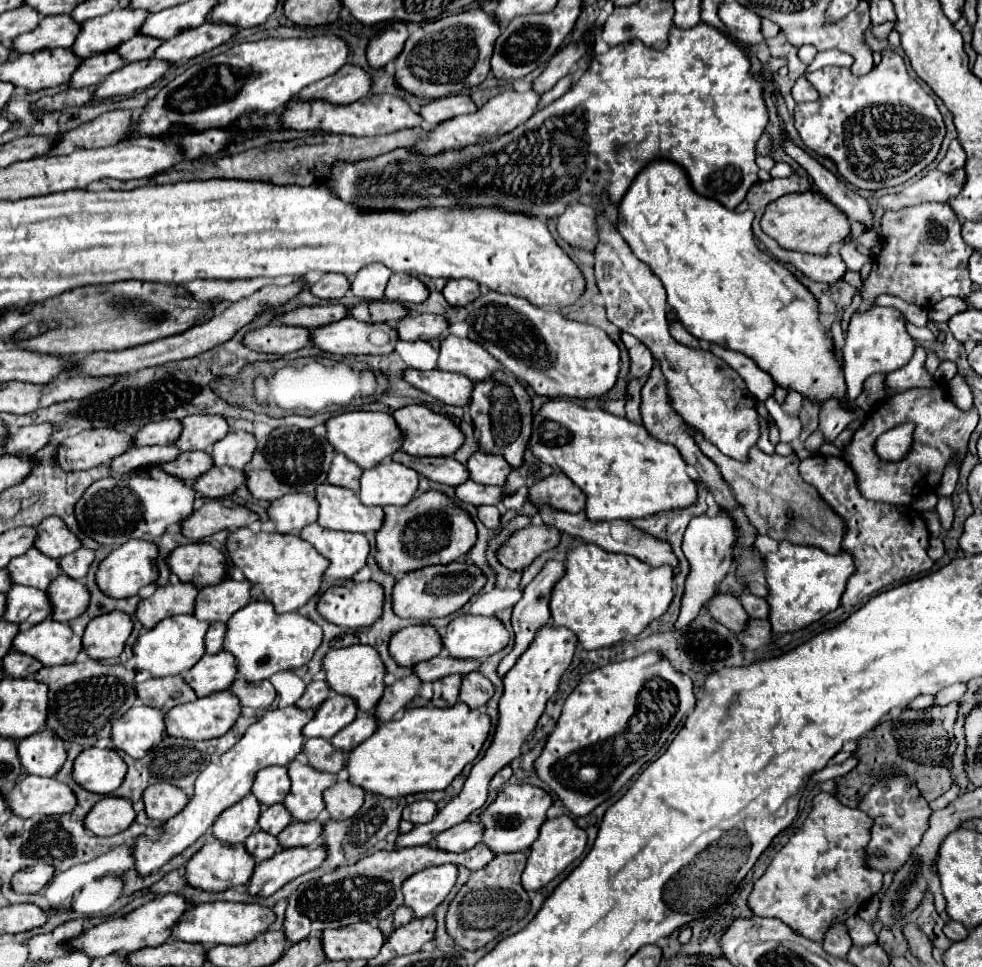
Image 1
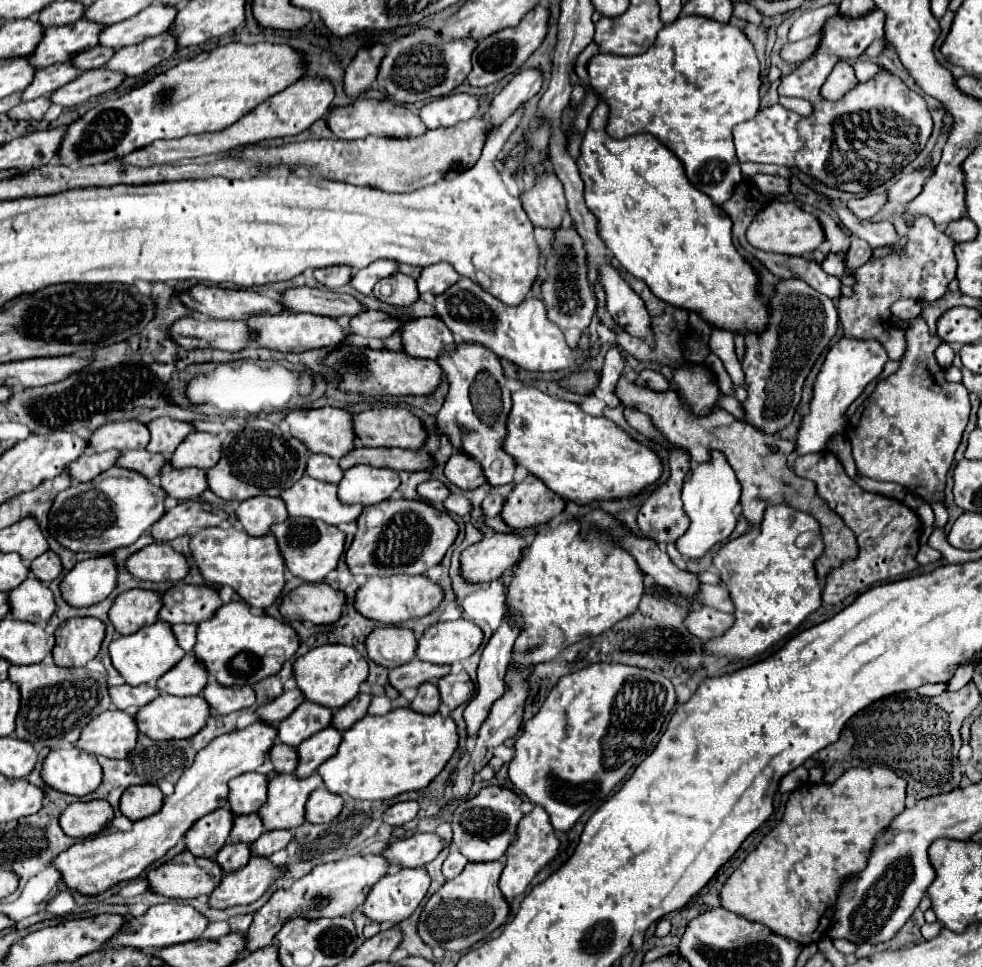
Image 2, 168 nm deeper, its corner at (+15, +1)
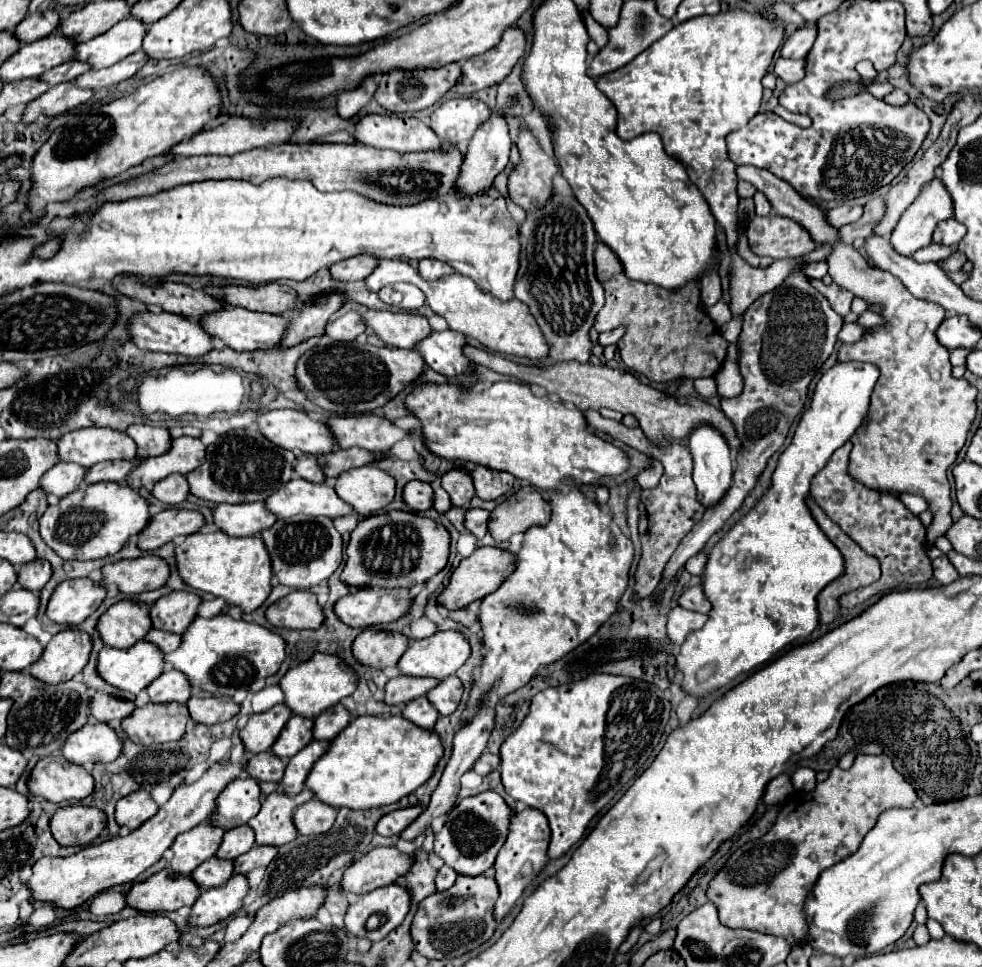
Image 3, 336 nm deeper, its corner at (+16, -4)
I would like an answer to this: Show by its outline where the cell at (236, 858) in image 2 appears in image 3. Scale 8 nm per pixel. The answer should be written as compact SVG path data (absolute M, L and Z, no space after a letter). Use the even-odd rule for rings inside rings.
M208 859L204 861L200 867L196 867L196 871L190 873L190 877L196 881L196 885L200 889L212 889L212 887L220 887L224 881L228 881L232 877L232 861L228 859Z

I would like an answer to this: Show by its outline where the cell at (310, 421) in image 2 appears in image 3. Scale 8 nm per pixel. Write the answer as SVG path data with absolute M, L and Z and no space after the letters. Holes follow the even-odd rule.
M276 409L258 415L260 433L274 445L288 451L302 451L322 455L334 449L332 433L324 427L324 421L310 419L304 411Z

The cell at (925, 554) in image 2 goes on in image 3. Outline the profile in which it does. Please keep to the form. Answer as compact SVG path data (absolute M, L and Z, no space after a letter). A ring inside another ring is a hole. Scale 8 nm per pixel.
M946 555L934 559L932 567L934 567L934 577L938 579L940 585L948 585L948 583L954 583L958 579L958 571L954 569L954 565L948 561Z

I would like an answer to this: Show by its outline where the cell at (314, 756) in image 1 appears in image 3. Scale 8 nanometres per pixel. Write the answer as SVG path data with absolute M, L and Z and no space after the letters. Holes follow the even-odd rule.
M270 751L254 755L244 767L246 775L250 775L258 781L274 781L274 783L278 783L282 779L284 769L286 769L286 763L282 759L278 759L276 755L272 755Z

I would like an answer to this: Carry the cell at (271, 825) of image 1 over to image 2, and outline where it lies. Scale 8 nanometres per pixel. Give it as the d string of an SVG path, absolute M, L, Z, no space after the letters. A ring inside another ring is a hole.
M245 814L237 816L233 830L231 830L231 842L255 842L265 832L263 820L259 814Z

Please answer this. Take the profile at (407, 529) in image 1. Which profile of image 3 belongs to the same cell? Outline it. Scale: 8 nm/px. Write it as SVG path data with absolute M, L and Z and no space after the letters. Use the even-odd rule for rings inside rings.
M386 511L364 517L350 533L346 547L346 565L340 579L354 587L404 587L426 583L440 573L448 563L450 535L432 521L414 515L412 511Z

